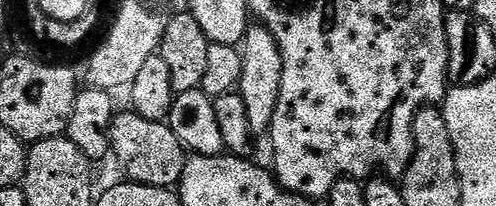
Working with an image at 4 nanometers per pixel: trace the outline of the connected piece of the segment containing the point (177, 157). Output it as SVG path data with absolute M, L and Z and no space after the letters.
M134 111L116 112L111 120L111 153L119 160L121 168L132 184L148 185L158 189L178 186L183 167L188 159L182 143L173 135L166 121L141 119Z

